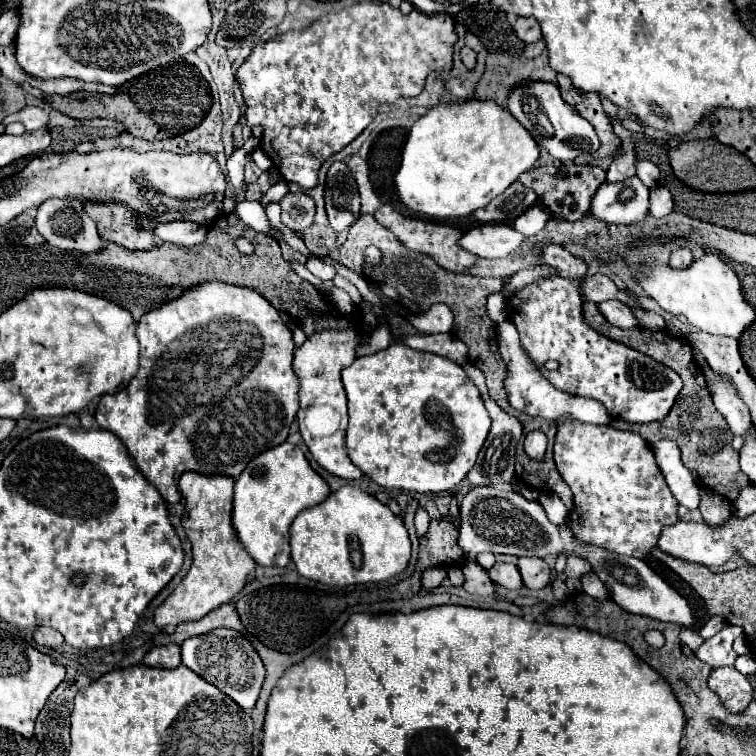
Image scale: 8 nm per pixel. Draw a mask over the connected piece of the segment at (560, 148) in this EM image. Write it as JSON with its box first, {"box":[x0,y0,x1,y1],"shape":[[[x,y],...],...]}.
{"box":[509,82,599,162],"shape":[[[525,82],[509,94],[509,112],[519,120],[519,124],[545,148],[553,158],[561,162],[573,162],[581,154],[591,154],[599,148],[597,134],[593,126],[579,116],[567,102],[563,102],[559,88],[549,82]]]}

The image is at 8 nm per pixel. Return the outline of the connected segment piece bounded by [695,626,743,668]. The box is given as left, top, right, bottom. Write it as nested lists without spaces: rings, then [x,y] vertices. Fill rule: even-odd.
[[[725,626],[717,636],[705,640],[703,646],[695,652],[695,656],[713,668],[733,666],[737,660],[737,654],[733,650],[733,640],[737,636],[743,636],[743,628]]]

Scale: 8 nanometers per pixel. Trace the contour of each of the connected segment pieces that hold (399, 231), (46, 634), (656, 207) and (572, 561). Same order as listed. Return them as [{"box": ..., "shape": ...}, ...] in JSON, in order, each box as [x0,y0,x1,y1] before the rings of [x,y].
[{"box":[375,204,477,272],"shape":[[[389,204],[381,206],[381,208],[377,210],[375,218],[377,218],[379,224],[383,224],[387,230],[391,230],[401,244],[405,244],[405,246],[411,248],[411,250],[429,254],[431,258],[435,258],[437,264],[441,264],[441,268],[445,268],[445,270],[449,270],[449,272],[465,272],[465,270],[477,260],[475,254],[465,252],[463,248],[457,246],[457,240],[459,240],[459,236],[461,236],[461,230],[457,230],[457,228],[451,228],[451,226],[441,224],[441,222],[433,222],[433,220],[407,218],[407,216],[403,216],[401,212],[397,212],[397,210],[395,210],[393,206],[389,206]]]},{"box":[33,626,63,648],"shape":[[[39,626],[35,628],[33,632],[33,640],[39,644],[39,646],[49,646],[49,648],[55,648],[59,644],[63,644],[63,636],[53,630],[53,628],[45,628],[45,626]]]},{"box":[651,188,673,218],"shape":[[[651,188],[651,208],[653,218],[665,218],[673,212],[673,198],[667,188]]]},{"box":[563,556,591,578],"shape":[[[571,556],[571,558],[567,558],[567,566],[565,566],[563,574],[565,574],[567,578],[581,578],[581,576],[587,574],[589,570],[591,570],[591,566],[589,566],[585,560],[581,560],[581,558],[577,558],[577,556]]]}]

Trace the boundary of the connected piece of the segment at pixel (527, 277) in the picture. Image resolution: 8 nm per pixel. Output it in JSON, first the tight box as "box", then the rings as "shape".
{"box":[503,266,551,296],"shape":[[[537,266],[537,268],[529,268],[529,270],[521,270],[517,274],[511,276],[511,284],[507,288],[503,288],[503,296],[511,296],[515,290],[521,290],[523,286],[539,280],[539,278],[545,278],[545,276],[551,276],[551,268],[545,268],[545,266]]]}

